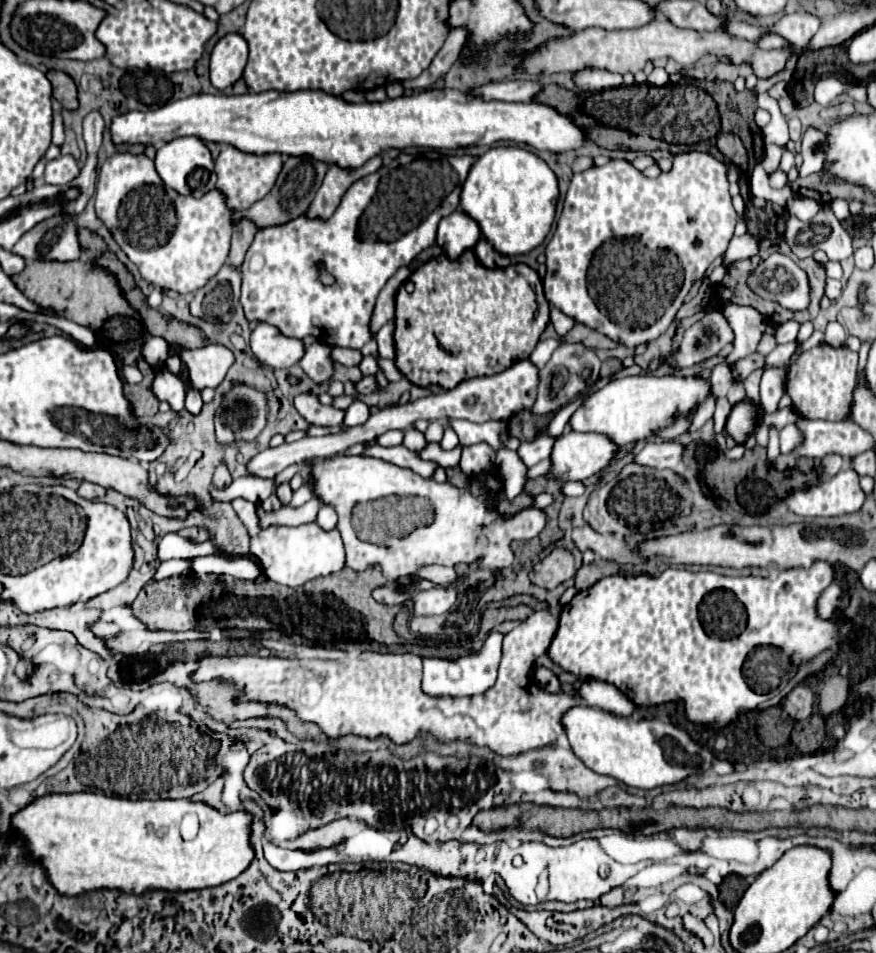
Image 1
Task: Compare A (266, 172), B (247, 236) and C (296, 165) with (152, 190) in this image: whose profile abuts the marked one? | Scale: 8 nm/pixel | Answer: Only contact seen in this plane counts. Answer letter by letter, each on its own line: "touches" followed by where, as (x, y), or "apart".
A: touches (224, 198)
B: touches (230, 244)
C: touches (230, 218)

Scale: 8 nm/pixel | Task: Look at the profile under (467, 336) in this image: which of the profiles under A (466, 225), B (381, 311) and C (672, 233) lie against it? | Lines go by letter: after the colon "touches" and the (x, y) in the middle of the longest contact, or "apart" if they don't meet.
A: touches (458, 257)
B: touches (395, 294)
C: touches (544, 293)

